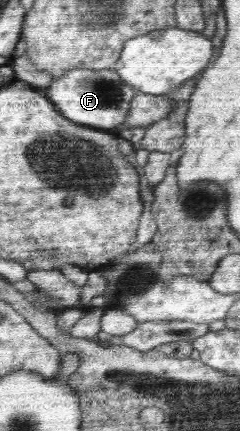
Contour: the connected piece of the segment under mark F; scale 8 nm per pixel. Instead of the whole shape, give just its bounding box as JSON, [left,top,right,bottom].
[43,68,138,131]

